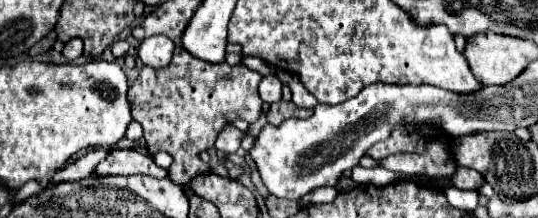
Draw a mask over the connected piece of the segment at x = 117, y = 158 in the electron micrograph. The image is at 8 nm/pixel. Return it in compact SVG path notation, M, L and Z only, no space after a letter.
M114 149L108 159L96 165L94 169L96 177L106 177L106 175L150 175L156 179L166 177L168 173L160 169L152 157L140 155L130 149Z

